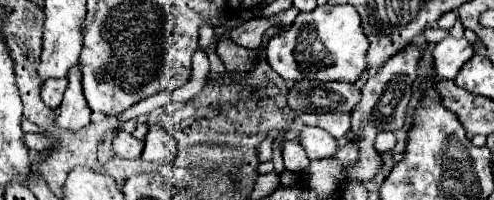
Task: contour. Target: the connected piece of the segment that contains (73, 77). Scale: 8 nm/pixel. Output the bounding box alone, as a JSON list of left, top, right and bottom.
[56,65,90,131]

